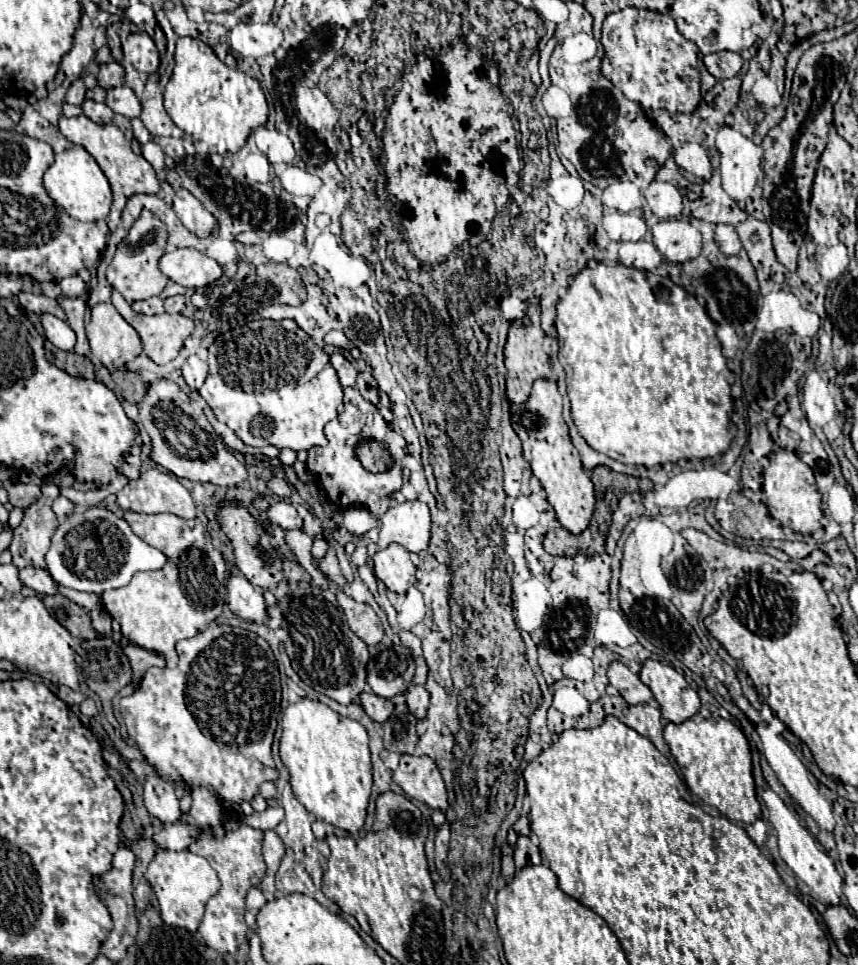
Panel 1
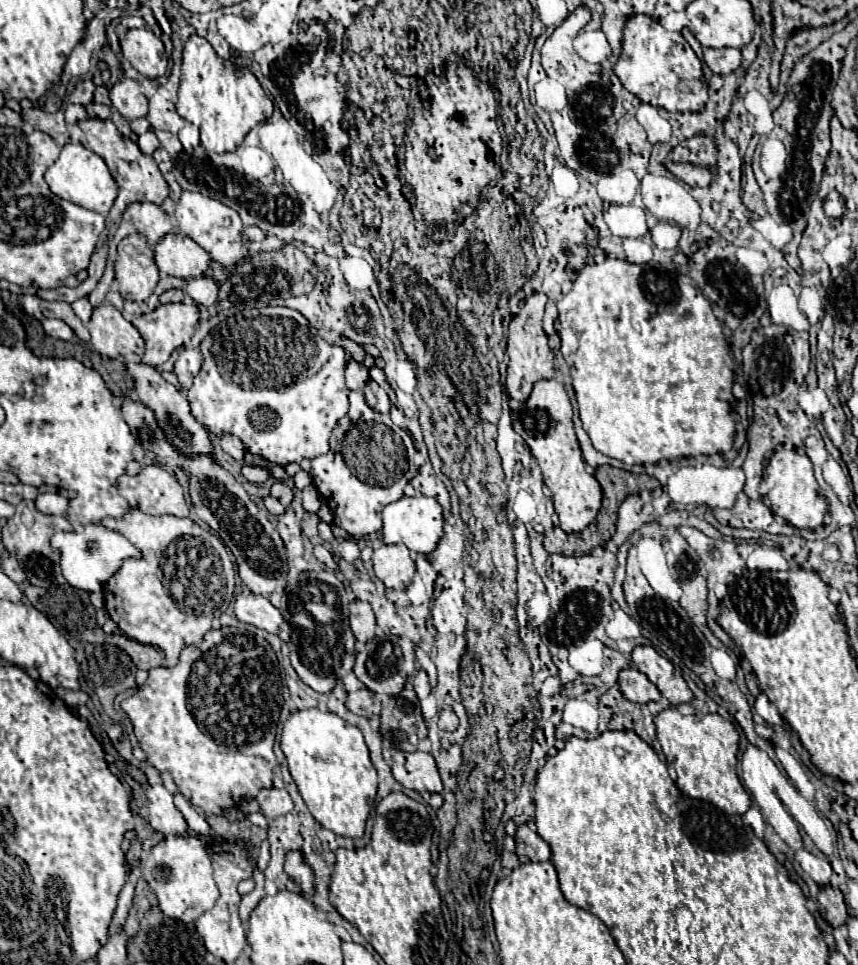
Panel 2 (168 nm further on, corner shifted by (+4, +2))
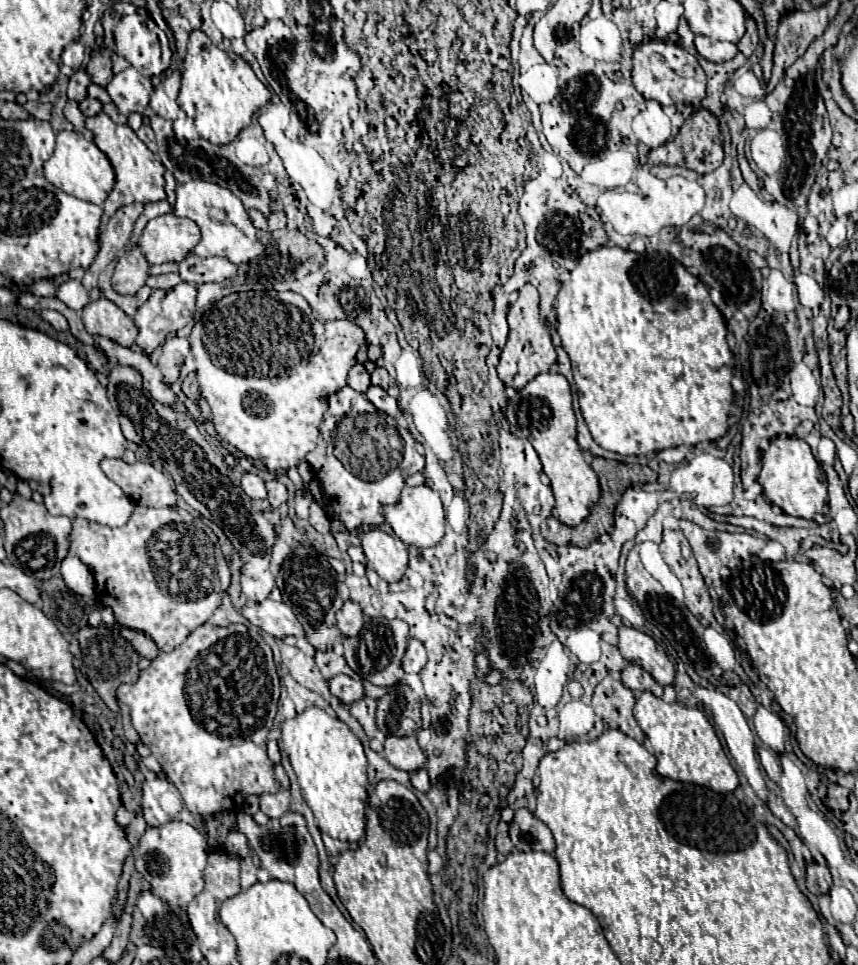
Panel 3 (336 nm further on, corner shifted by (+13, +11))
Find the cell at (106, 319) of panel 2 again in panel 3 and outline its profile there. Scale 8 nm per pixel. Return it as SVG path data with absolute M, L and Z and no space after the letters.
M98 298L88 302L82 310L86 332L92 336L104 336L120 346L132 346L138 336L138 328L130 316L126 316L114 302Z

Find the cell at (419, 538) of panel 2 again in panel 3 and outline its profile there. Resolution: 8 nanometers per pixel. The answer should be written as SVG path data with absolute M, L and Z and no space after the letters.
M404 486L400 500L396 504L382 508L386 524L394 530L394 536L398 536L404 544L430 548L436 546L444 536L444 508L438 492L434 492L428 486Z

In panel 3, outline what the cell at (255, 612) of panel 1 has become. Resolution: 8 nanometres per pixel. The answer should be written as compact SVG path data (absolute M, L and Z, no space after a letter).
M266 598L266 602L246 602L240 610L244 618L248 618L254 626L272 634L274 638L284 638L288 634L302 636L302 626L294 612L282 604Z

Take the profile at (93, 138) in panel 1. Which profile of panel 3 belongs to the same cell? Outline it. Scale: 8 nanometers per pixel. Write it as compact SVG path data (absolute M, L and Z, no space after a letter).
M104 112L96 114L94 118L86 118L86 130L92 132L94 136L94 144L108 156L114 172L116 172L116 184L112 188L112 192L108 194L106 202L102 204L104 214L102 214L102 222L100 222L100 238L104 232L104 226L108 222L108 218L126 204L132 202L158 202L166 198L164 192L164 166L162 162L156 158L156 154L152 154L146 144L142 140L138 140L138 136L134 134L134 130L130 126L120 126L116 122L112 122Z

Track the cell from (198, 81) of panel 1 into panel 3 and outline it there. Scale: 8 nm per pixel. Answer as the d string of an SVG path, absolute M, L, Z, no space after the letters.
M202 30L190 32L178 106L194 118L196 130L202 138L214 144L230 144L238 132L250 124L252 114L268 100L270 90L256 78L250 64L242 56L234 54L232 58L228 52L216 48Z

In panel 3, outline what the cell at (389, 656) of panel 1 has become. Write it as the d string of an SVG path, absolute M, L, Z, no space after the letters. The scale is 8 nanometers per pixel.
M366 618L364 628L354 638L344 638L344 658L348 666L364 680L376 686L394 686L402 680L402 656L408 646L408 624L402 620Z

